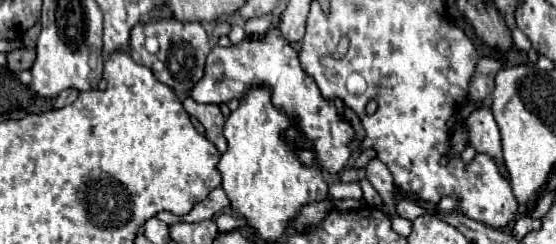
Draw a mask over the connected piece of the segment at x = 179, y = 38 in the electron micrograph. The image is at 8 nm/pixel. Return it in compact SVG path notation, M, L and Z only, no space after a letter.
M161 18L161 20L149 22L149 24L137 24L131 30L129 54L131 54L131 58L137 64L143 64L143 66L151 66L151 62L153 62L153 56L145 50L145 40L149 36L155 36L159 40L159 44L161 44L159 46L159 52L157 52L157 58L167 66L167 70L173 76L171 88L181 98L185 98L189 94L189 90L201 80L203 68L205 68L205 60L207 60L207 56L211 52L211 42L209 42L203 26L199 22L181 22L177 18Z

